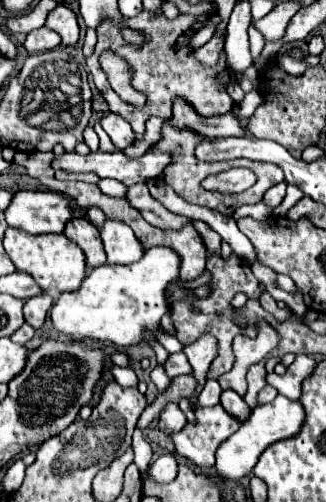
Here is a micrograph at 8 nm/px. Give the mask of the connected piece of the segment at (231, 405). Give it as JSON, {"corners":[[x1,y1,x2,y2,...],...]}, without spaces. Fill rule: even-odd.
{"corners":[[223,391,221,395,221,405,225,407,225,411,229,411,231,415,237,415,237,419,247,419,247,415,251,413,251,409,247,407,247,403,243,401,241,395,235,395,235,391]]}

